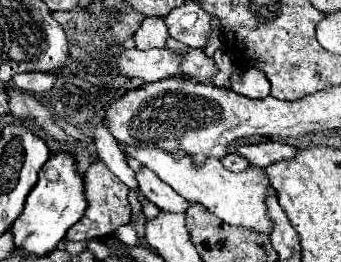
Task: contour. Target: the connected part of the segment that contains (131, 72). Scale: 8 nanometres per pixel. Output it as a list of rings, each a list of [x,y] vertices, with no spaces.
[[[166,48],[150,50],[126,50],[120,60],[120,70],[128,78],[140,78],[144,82],[156,82],[180,72],[182,54],[170,52]]]

